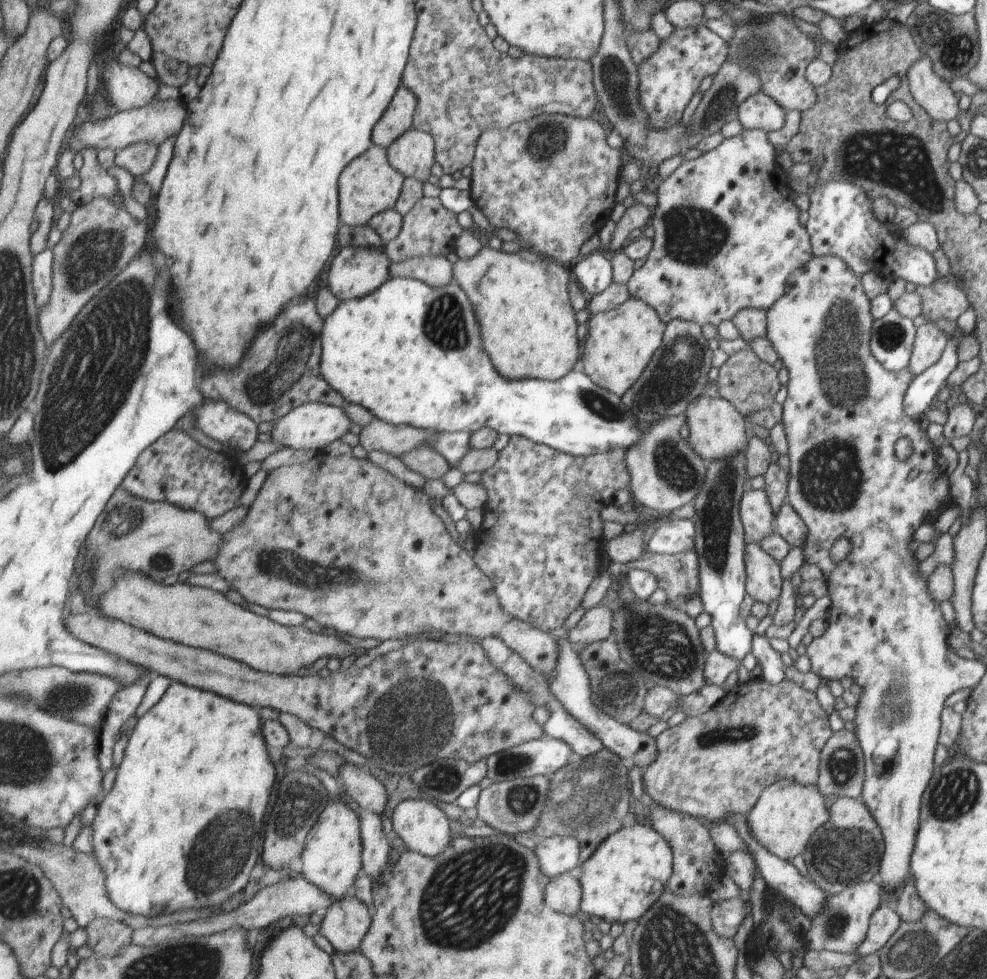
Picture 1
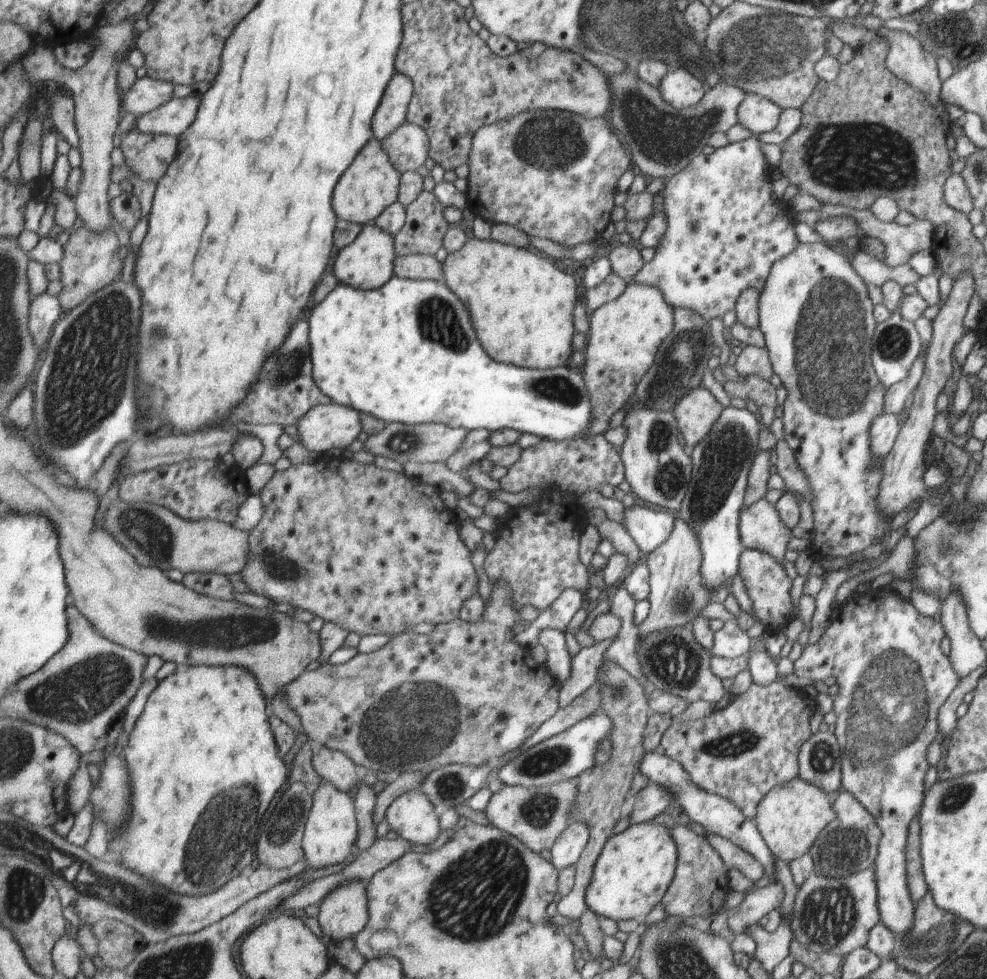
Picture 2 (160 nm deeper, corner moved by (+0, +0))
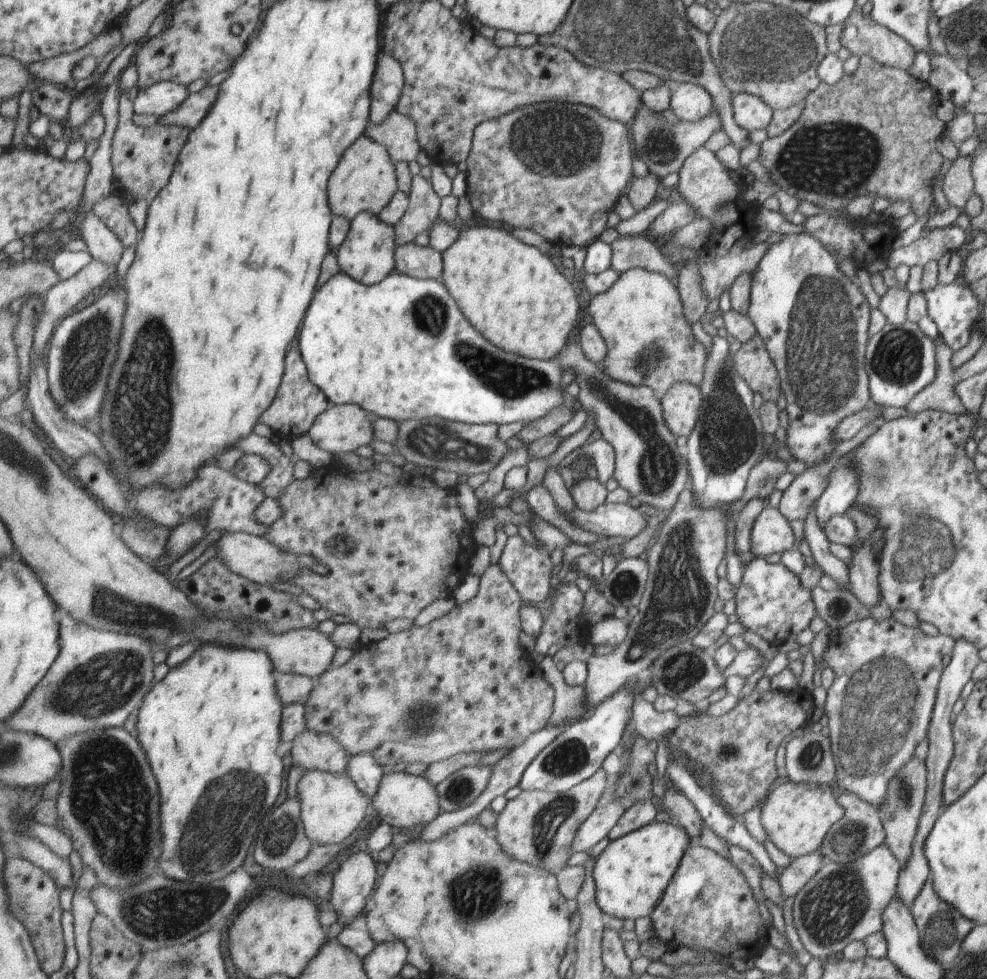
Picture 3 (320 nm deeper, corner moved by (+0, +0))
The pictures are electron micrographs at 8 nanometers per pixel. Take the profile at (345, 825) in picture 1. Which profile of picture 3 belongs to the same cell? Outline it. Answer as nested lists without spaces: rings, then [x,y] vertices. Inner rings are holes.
[[[306,770],[297,785],[302,800],[302,819],[312,844],[328,845],[347,842],[371,810],[370,798],[345,773]]]

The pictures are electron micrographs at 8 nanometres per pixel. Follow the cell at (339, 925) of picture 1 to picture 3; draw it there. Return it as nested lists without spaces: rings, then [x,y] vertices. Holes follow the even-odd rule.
[[[366,850],[353,851],[334,873],[333,890],[326,905],[339,914],[337,921],[353,920],[367,908],[378,883],[376,860]]]

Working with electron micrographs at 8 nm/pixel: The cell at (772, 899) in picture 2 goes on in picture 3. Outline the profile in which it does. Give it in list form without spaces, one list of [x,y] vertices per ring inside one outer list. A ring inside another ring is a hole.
[[[819,850],[791,859],[779,875],[778,885],[782,895],[785,898],[796,895],[803,888],[803,885],[820,869],[823,862],[825,862],[825,858],[822,858]]]

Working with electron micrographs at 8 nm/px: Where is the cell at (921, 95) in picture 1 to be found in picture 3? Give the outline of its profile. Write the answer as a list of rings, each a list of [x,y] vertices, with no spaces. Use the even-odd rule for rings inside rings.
[[[857,8],[844,21],[840,43],[851,55],[867,55],[879,66],[905,72],[911,67],[915,57],[913,46],[907,44],[905,38],[876,24],[869,15],[863,16],[861,12],[857,12]]]

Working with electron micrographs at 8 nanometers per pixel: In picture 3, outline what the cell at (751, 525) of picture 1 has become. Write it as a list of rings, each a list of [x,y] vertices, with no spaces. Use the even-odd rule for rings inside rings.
[[[762,508],[750,528],[752,554],[755,557],[781,554],[793,546],[793,535],[786,518],[777,509]]]

